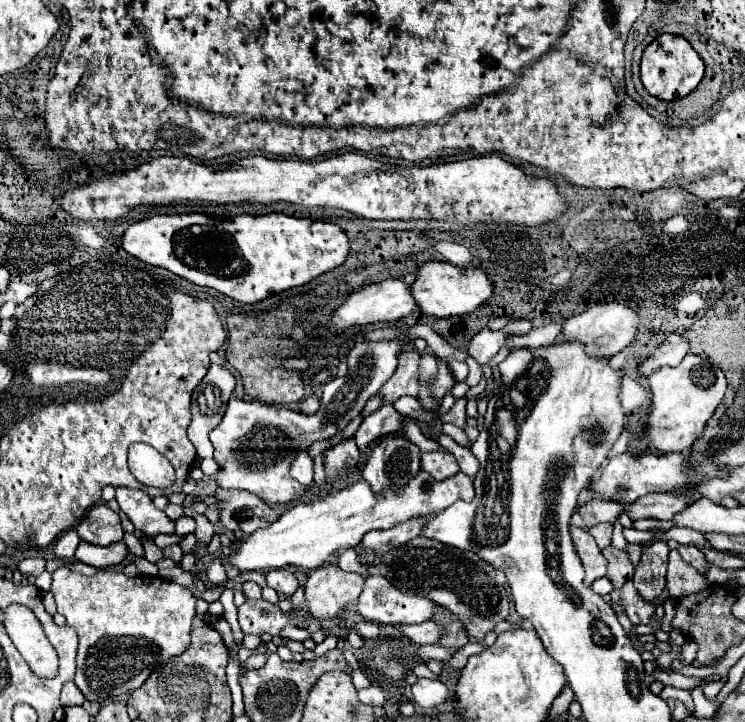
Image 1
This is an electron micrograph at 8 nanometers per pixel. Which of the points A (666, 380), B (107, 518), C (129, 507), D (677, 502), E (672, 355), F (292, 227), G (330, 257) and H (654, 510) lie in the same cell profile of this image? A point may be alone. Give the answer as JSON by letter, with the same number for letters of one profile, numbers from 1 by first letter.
{"A":1,"B":2,"C":3,"D":4,"E":5,"F":6,"G":6,"H":4}

